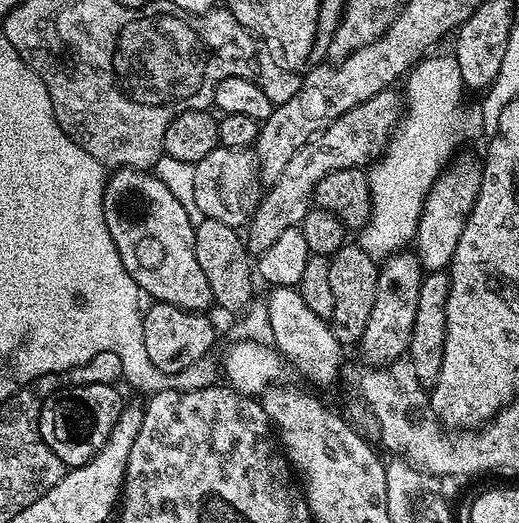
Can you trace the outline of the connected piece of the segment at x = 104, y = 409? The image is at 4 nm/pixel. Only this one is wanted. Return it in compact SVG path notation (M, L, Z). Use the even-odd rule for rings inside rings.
M78 383L64 385L61 391L52 391L43 396L40 403L40 436L47 447L64 462L65 468L71 469L86 465L94 453L106 445L110 429L118 422L126 399L120 396L120 387L110 383Z

